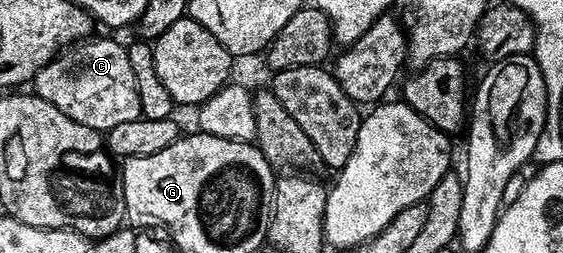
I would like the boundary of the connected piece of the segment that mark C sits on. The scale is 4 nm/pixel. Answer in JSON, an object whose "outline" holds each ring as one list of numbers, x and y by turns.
{"outline":[[91,37,57,55,44,69,40,69,32,80,33,90,44,101,56,105,60,113,88,125,92,130,105,133,124,121,136,121,142,118,140,93,136,89,136,77,132,77,132,65,128,61,128,50,114,39]]}

